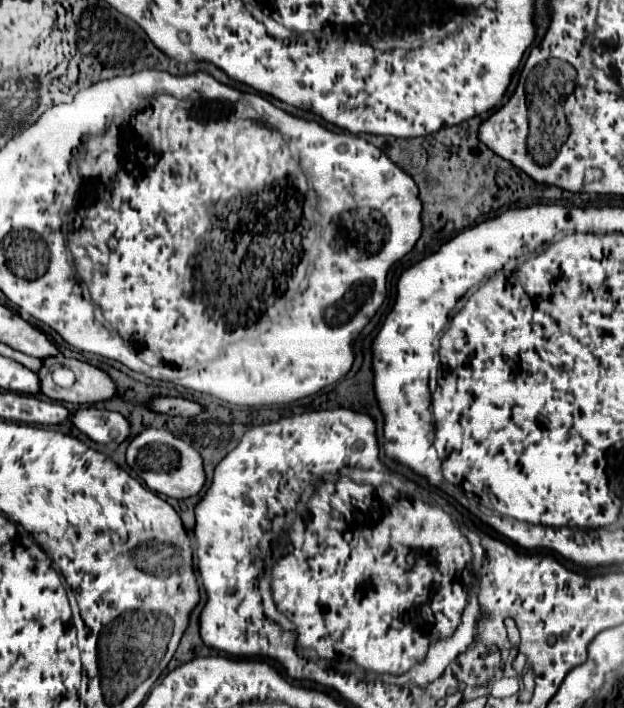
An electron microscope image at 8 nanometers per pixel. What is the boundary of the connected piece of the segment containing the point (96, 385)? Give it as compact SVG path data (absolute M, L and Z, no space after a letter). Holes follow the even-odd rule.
M65 356L47 358L45 366L37 372L41 378L41 392L57 402L71 404L97 404L111 400L117 394L115 380L101 368ZM57 368L69 368L75 372L77 382L73 388L61 388L53 380L53 372Z

